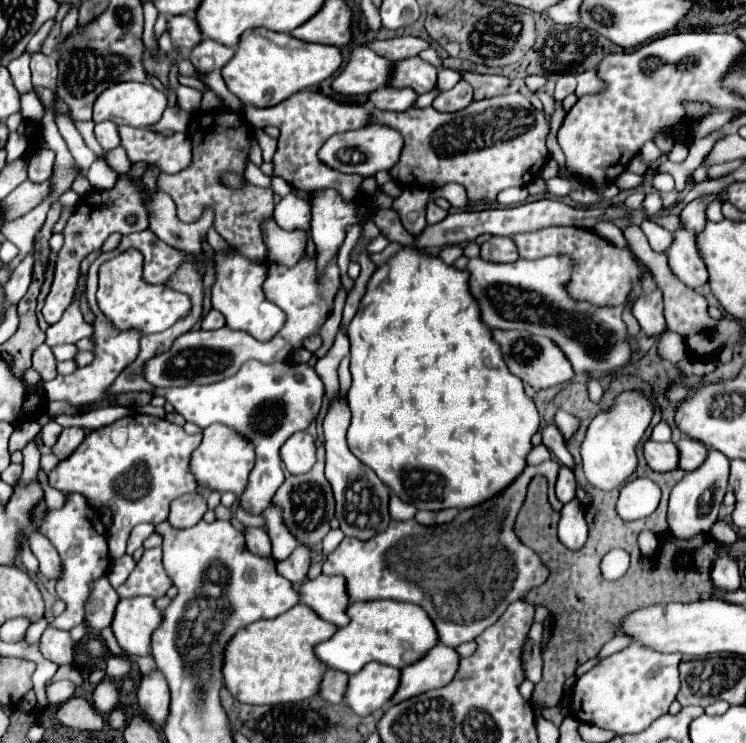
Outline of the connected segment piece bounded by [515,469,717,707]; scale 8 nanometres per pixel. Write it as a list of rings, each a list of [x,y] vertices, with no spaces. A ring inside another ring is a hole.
[[[637,469],[643,471],[641,475],[657,481],[663,487],[663,499],[659,507],[645,519],[639,521],[623,521],[617,511],[615,503],[619,497],[619,489],[611,491],[601,491],[595,487],[587,487],[587,491],[593,495],[591,507],[585,511],[585,519],[589,525],[589,539],[587,543],[571,551],[563,543],[559,543],[557,537],[557,523],[559,523],[559,513],[551,509],[551,505],[539,497],[533,495],[533,487],[527,491],[525,505],[519,511],[515,531],[523,543],[527,543],[533,551],[537,551],[543,559],[543,563],[549,567],[551,575],[549,579],[527,593],[529,603],[533,605],[545,605],[551,611],[553,617],[553,635],[551,641],[543,653],[543,681],[535,685],[531,703],[541,703],[543,707],[555,707],[561,697],[563,697],[563,683],[569,679],[575,669],[597,657],[601,647],[615,637],[615,623],[625,619],[631,611],[637,611],[639,607],[649,607],[649,605],[659,605],[659,603],[689,603],[697,601],[701,593],[711,595],[711,567],[717,559],[717,547],[715,541],[709,535],[697,535],[691,541],[681,541],[669,535],[667,531],[667,521],[665,521],[665,501],[669,497],[669,489],[681,481],[685,475],[681,469],[679,471],[669,471],[669,473],[655,473],[651,469]],[[643,529],[651,529],[655,533],[665,533],[665,539],[661,541],[661,549],[653,557],[655,569],[647,571],[639,565],[639,545],[637,545],[637,535]],[[611,549],[625,549],[631,555],[631,567],[629,571],[617,579],[617,581],[607,581],[603,579],[599,571],[599,563],[603,555]],[[683,549],[693,549],[693,553],[677,553],[673,551],[683,551]],[[669,555],[669,557],[667,557]]]

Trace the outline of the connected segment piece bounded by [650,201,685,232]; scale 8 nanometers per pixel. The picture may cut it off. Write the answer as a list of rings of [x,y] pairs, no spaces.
[[[675,201],[675,207],[669,213],[665,213],[661,210],[652,215],[650,220],[664,227],[668,231],[674,232],[682,226],[679,216],[681,215],[681,209],[683,209],[683,207],[685,207],[685,205],[683,205],[681,201]]]

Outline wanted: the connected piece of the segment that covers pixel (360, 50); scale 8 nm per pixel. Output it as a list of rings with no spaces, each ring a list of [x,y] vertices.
[[[357,47],[345,69],[333,79],[333,91],[341,95],[369,95],[385,87],[391,77],[393,63],[373,53],[369,47]]]

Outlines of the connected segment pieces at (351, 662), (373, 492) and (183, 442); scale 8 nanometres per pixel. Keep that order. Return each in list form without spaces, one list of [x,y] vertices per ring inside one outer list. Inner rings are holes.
[[[375,599],[375,601],[357,601],[349,607],[351,623],[341,627],[331,639],[319,643],[315,647],[317,657],[331,669],[345,671],[355,675],[363,669],[363,665],[377,661],[391,667],[407,667],[417,663],[431,647],[439,643],[435,625],[423,607],[413,603],[401,603],[391,599]]]
[[[337,395],[329,403],[329,411],[323,419],[323,433],[325,433],[325,451],[327,451],[327,465],[325,465],[325,477],[333,487],[337,511],[335,517],[339,519],[341,531],[347,537],[355,537],[361,541],[371,539],[373,535],[387,529],[391,517],[389,517],[389,487],[381,483],[381,479],[371,471],[367,465],[363,465],[347,447],[347,427],[351,423],[351,411],[347,405],[347,399],[343,395]]]
[[[135,413],[135,415],[115,421],[111,425],[91,431],[85,437],[85,441],[67,459],[59,461],[49,471],[49,485],[63,493],[79,493],[97,511],[101,507],[105,507],[113,513],[113,525],[108,530],[108,550],[110,557],[119,559],[125,555],[125,543],[135,525],[139,525],[139,523],[155,523],[157,525],[157,523],[165,521],[169,515],[171,501],[183,493],[193,493],[197,489],[195,477],[189,471],[189,459],[191,459],[191,451],[195,451],[195,447],[199,443],[201,443],[201,435],[187,435],[183,431],[183,427],[169,423],[167,419]]]

